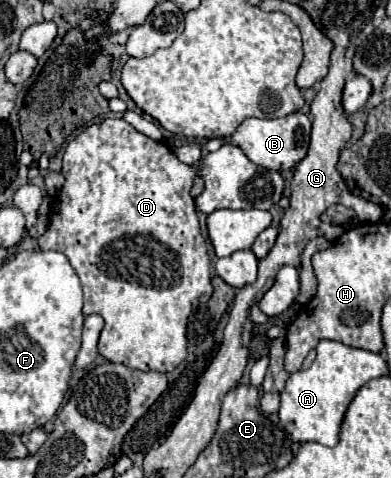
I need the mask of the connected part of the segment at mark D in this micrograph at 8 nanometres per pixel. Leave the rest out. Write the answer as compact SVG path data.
M105 119L99 125L89 125L87 129L83 129L83 133L77 139L69 141L69 145L65 147L65 155L63 155L63 175L65 175L65 185L53 201L49 229L43 237L39 237L39 245L45 251L53 249L53 251L61 251L67 255L67 259L71 261L71 267L75 269L75 273L79 275L81 285L83 285L83 297L85 297L83 313L85 315L99 313L105 319L105 327L103 327L101 339L99 339L99 353L107 361L123 363L123 365L127 365L131 369L139 369L139 371L161 371L161 373L173 371L179 363L183 363L187 359L187 323L189 323L193 305L207 301L213 293L211 275L209 275L211 261L207 255L207 243L201 235L197 209L195 209L193 197L189 193L191 185L193 185L195 169L181 163L163 143L141 135L123 119Z

